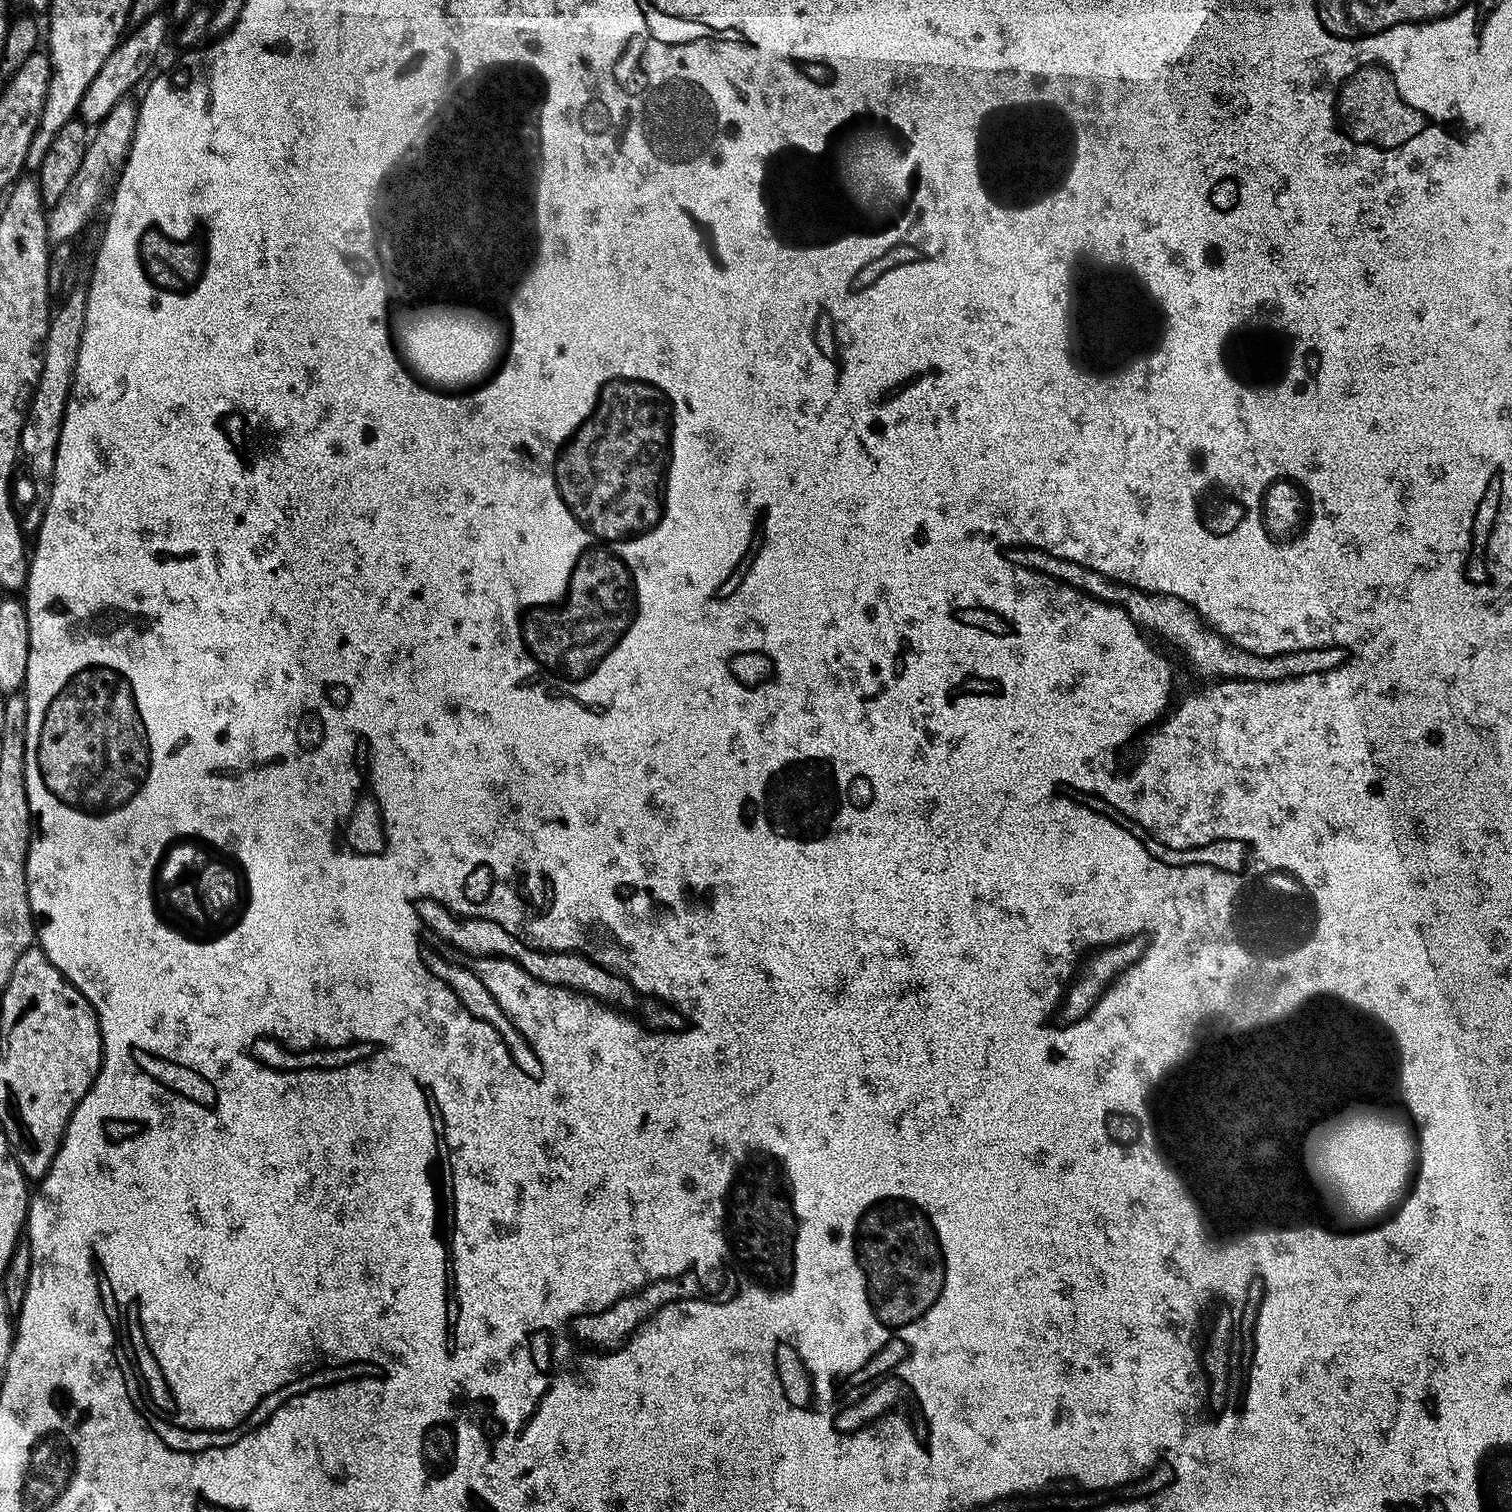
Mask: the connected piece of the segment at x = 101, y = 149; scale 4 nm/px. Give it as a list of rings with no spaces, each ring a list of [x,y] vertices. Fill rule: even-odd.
[[[125,98],[110,110],[110,114],[101,124],[95,125],[88,141],[88,149],[82,158],[82,166],[74,174],[73,180],[68,183],[66,191],[57,200],[51,201],[47,209],[46,230],[48,239],[53,245],[66,244],[75,241],[75,236],[83,230],[91,220],[92,215],[100,208],[100,199],[104,196],[104,184],[111,185],[123,169],[124,161],[128,159],[128,151],[132,149],[132,139],[136,133],[135,103]]]

